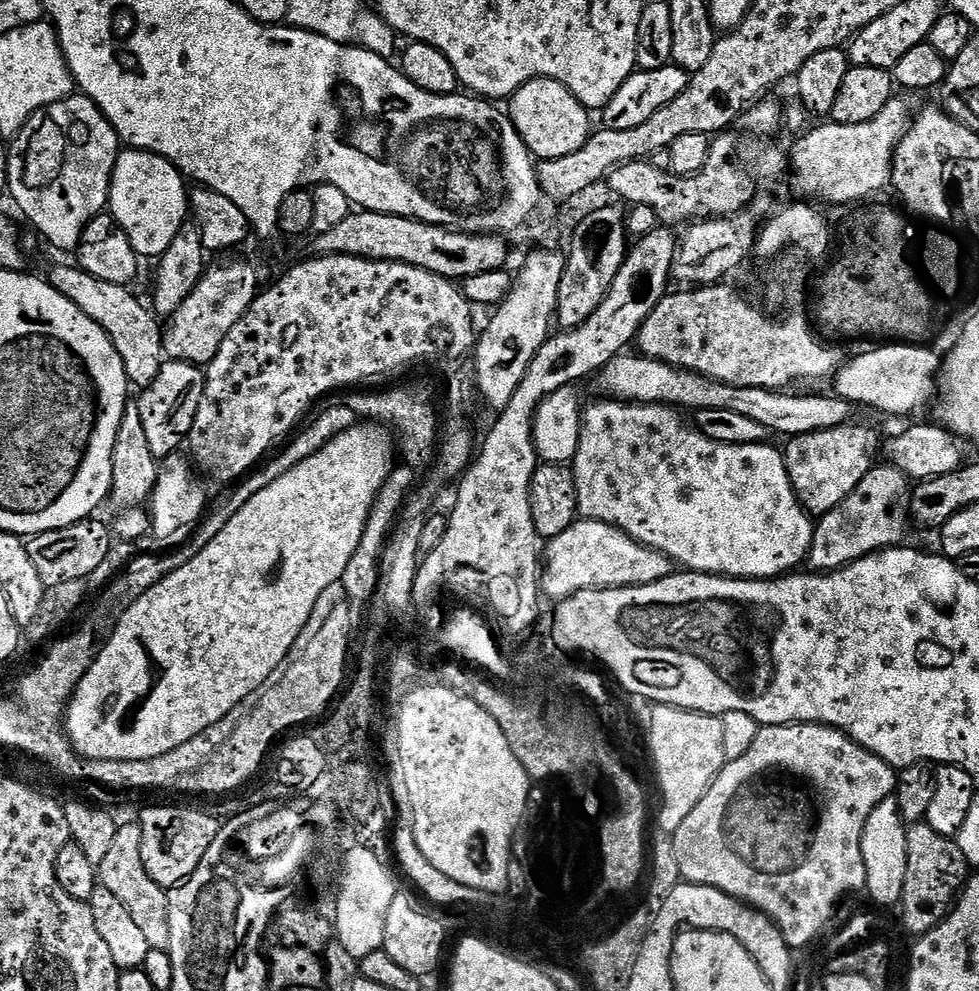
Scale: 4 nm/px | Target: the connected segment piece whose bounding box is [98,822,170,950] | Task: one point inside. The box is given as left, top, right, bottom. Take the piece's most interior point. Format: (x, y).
(121, 872)

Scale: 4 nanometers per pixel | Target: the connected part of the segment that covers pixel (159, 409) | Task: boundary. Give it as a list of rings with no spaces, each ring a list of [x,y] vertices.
[[[168,360],[161,366],[154,382],[139,393],[137,404],[147,445],[157,461],[167,461],[169,456],[177,455],[187,441],[190,430],[194,426],[194,414],[198,414],[198,405],[204,393],[203,367],[187,364],[181,360]]]

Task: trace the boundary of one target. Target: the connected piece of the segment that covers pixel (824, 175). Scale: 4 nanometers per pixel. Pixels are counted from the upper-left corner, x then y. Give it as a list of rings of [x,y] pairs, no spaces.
[[[896,96],[886,104],[878,117],[870,119],[869,122],[859,123],[858,126],[824,122],[821,128],[813,127],[807,134],[801,135],[797,139],[801,140],[793,146],[792,152],[790,148],[790,176],[796,179],[796,188],[804,195],[801,197],[825,200],[828,204],[848,204],[851,200],[862,200],[884,186],[886,188],[891,183],[893,154],[908,132],[911,121],[912,109]]]

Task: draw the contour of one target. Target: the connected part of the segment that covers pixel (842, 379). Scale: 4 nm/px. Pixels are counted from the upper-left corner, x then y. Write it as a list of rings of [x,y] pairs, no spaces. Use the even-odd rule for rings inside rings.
[[[888,342],[885,348],[876,348],[873,352],[864,352],[841,367],[834,377],[835,395],[849,400],[854,406],[860,404],[864,408],[873,408],[876,412],[885,412],[888,416],[912,416],[920,412],[928,403],[938,396],[938,377],[942,372],[942,356],[931,352],[928,346],[910,344],[907,342]]]

